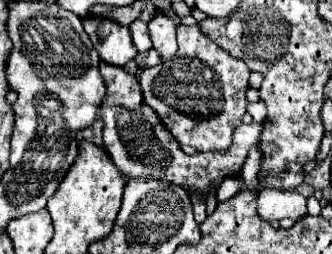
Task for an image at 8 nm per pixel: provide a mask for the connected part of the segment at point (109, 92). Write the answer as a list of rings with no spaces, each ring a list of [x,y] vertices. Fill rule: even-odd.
[[[100,60],[100,74],[106,84],[106,96],[102,102],[102,122],[104,122],[104,148],[114,160],[116,168],[126,178],[164,178],[168,182],[176,182],[184,186],[190,194],[198,192],[204,198],[208,196],[208,188],[214,182],[216,186],[232,172],[240,172],[250,146],[258,144],[262,124],[240,124],[234,132],[232,150],[228,154],[194,154],[188,156],[180,150],[178,142],[162,128],[158,114],[144,102],[140,84],[134,74],[128,74],[120,66],[112,66]]]

